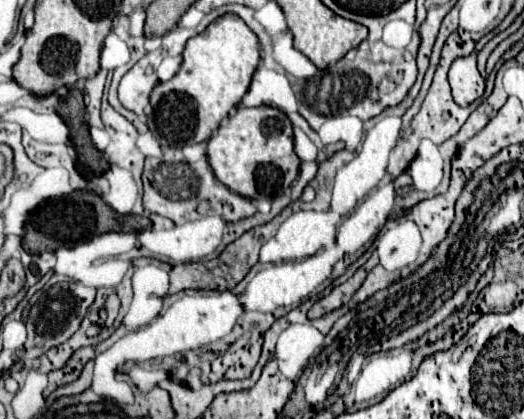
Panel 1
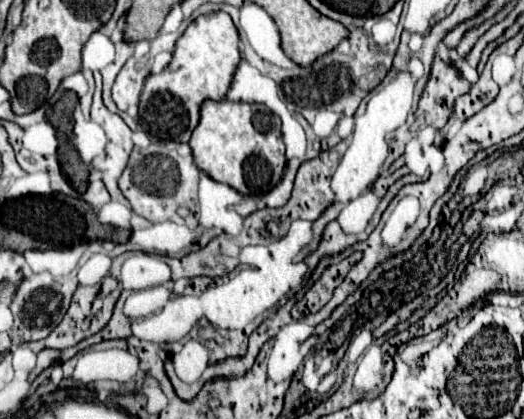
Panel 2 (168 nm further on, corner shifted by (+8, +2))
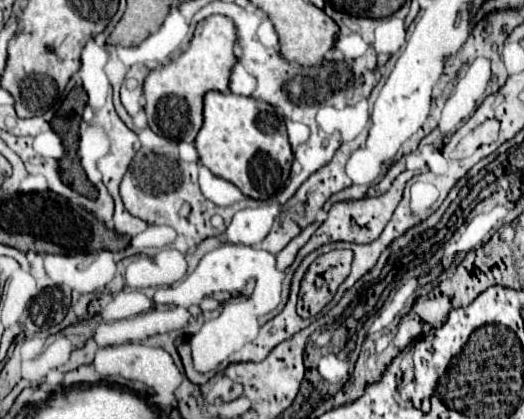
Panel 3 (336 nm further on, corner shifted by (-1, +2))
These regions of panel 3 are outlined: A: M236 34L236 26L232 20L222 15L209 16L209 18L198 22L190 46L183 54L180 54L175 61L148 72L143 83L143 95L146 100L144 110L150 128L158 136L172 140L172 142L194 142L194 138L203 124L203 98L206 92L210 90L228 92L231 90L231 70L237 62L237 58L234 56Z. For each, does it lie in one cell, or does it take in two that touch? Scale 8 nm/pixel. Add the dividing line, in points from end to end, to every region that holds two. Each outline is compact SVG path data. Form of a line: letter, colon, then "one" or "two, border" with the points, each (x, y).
A: one

